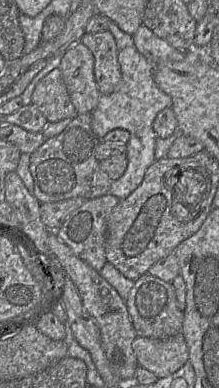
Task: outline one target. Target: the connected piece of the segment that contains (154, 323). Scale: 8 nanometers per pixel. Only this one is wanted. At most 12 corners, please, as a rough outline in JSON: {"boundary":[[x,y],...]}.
{"boundary":[[149,273],[125,301],[136,335],[182,333],[175,288]]}

